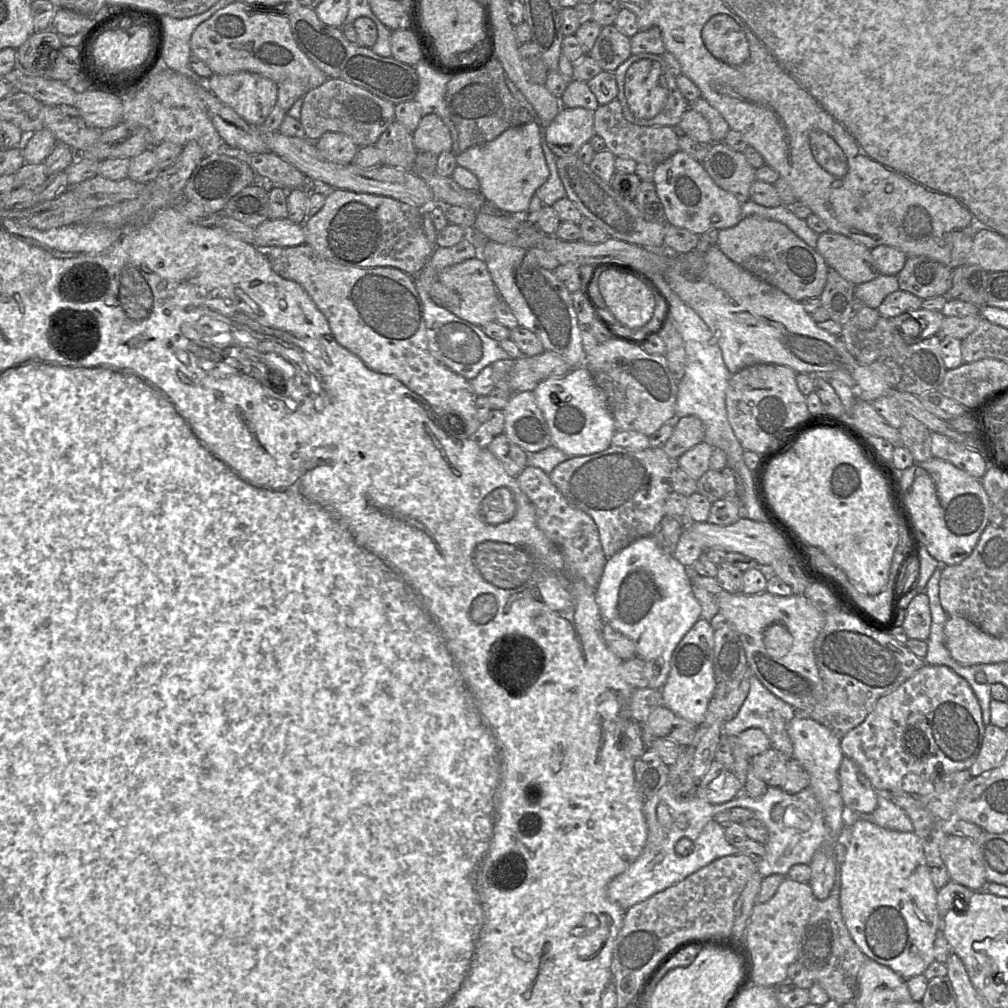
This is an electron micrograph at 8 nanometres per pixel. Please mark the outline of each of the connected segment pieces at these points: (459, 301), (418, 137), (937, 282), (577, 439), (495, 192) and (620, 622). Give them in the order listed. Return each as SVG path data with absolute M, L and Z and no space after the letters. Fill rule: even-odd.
M480 255L441 270L438 273L438 280L447 289L446 309L479 327L495 320L495 305L500 295Z
M436 114L424 115L412 135L417 151L430 152L436 156L452 151L450 131Z
M907 256L903 269L897 275L899 288L910 292L920 299L946 296L951 286L953 269L926 257Z
M585 364L572 368L562 377L540 381L533 393L549 427L551 445L568 457L591 455L612 445L616 432L614 419L604 391L595 383Z
M536 121L509 128L493 141L473 146L456 156L457 166L472 172L480 182L479 191L487 201L487 209L498 213L521 215L538 188L549 178L550 171L541 145L541 127Z
M651 535L643 537L607 559L595 589L595 601L604 623L634 642L637 656L644 662L648 688L661 690L670 671L671 656L675 647L701 618L701 606L692 591L690 570L673 555L665 553Z

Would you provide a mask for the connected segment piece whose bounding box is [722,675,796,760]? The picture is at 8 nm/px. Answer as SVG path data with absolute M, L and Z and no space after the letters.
M753 675L749 678L749 692L737 715L722 726L722 734L726 737L737 737L741 732L749 728L762 730L770 741L771 748L784 754L788 760L792 758L793 746L787 733L788 722L796 715L796 711L786 702L773 695Z

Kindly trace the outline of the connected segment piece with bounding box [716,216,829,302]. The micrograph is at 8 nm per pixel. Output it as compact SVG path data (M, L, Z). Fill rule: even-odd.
M744 217L735 226L719 230L716 246L733 262L795 301L819 298L825 287L829 266L824 258L781 222Z

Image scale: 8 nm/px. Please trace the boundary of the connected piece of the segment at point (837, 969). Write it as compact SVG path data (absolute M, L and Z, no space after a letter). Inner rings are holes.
M836 875L834 887L825 900L816 900L805 927L798 960L810 973L813 983L820 985L830 999L840 1005L854 1001L857 989L859 972L862 964L868 957L853 941L841 914L840 909L840 878Z

